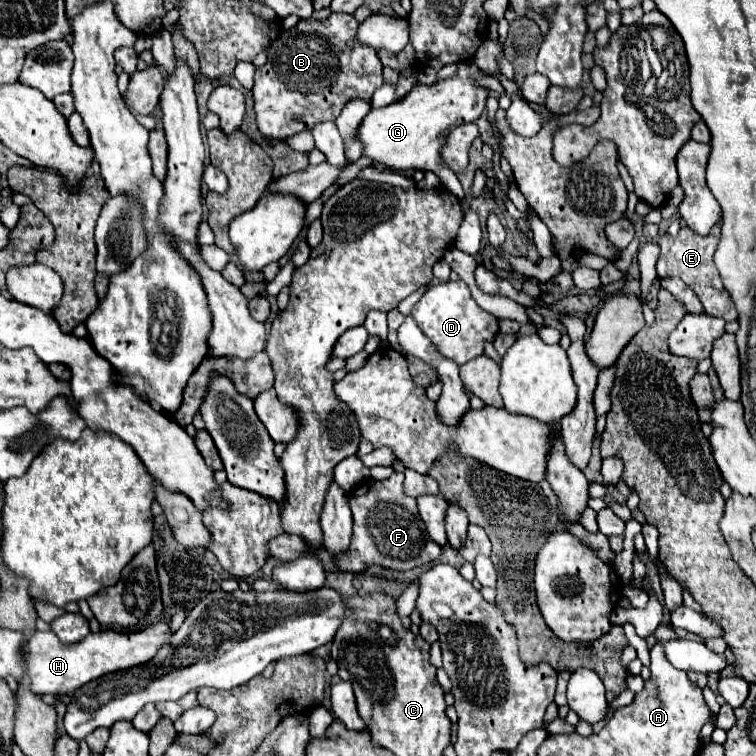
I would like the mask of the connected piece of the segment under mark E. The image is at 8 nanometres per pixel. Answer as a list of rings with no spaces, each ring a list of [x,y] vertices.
[[[717,222],[711,228],[709,236],[699,236],[689,226],[683,226],[677,238],[671,238],[667,234],[663,238],[659,238],[657,244],[661,248],[661,254],[659,254],[659,260],[657,260],[657,274],[659,274],[659,278],[671,278],[671,276],[681,278],[699,296],[707,314],[719,316],[727,322],[735,322],[737,316],[739,316],[737,308],[735,308],[729,292],[725,290],[723,280],[717,272],[715,262],[713,262],[713,252],[715,252],[717,242],[719,242],[719,230],[721,230],[721,224]]]

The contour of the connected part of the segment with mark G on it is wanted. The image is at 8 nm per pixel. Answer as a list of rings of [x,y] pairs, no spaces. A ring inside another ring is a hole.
[[[459,62],[457,68],[459,70],[453,78],[439,80],[433,86],[417,84],[417,86],[411,88],[411,92],[405,98],[397,100],[395,104],[385,106],[385,108],[377,108],[377,110],[373,108],[365,116],[365,120],[361,122],[361,126],[357,130],[357,140],[363,144],[363,156],[371,158],[373,164],[383,164],[385,168],[389,168],[393,172],[403,172],[403,170],[423,170],[425,172],[425,170],[431,170],[441,178],[441,186],[445,190],[449,190],[453,196],[463,200],[465,194],[463,194],[461,182],[457,180],[457,176],[453,172],[447,172],[447,168],[443,168],[439,150],[441,150],[441,144],[443,144],[443,136],[447,136],[451,126],[455,128],[461,122],[475,122],[481,116],[481,112],[485,108],[485,100],[487,100],[487,90],[481,88],[479,84],[475,84],[475,80],[473,80],[473,76],[477,72],[481,72],[475,62]]]

